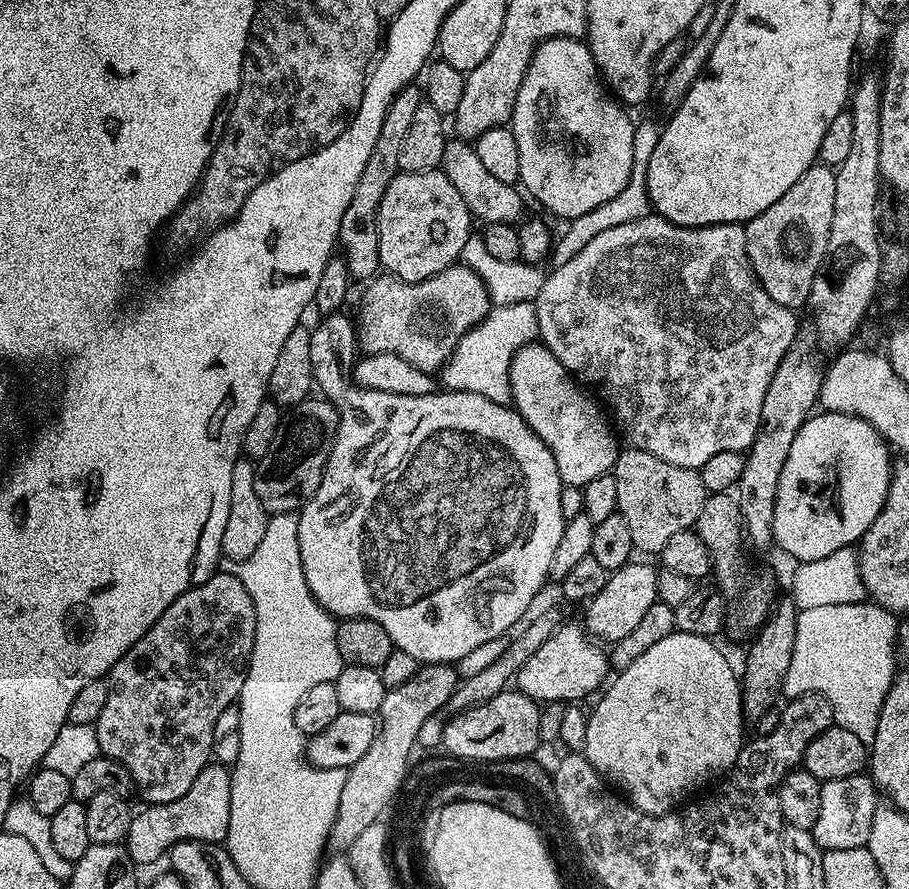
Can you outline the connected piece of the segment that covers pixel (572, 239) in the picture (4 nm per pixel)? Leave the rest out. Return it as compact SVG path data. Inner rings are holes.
M639 121L634 130L634 166L630 170L630 178L626 182L626 186L622 186L622 191L614 194L614 198L610 198L610 202L602 202L602 206L594 206L594 210L590 210L590 214L582 214L578 218L567 221L564 233L557 235L554 240L554 247L550 257L553 265L562 262L570 262L570 258L574 258L574 254L578 254L578 250L582 250L582 246L586 246L586 242L598 238L598 234L602 234L602 230L611 230L614 226L622 226L626 222L634 222L638 218L649 215L650 201L648 199L648 187L646 186L646 170L650 166L650 158L654 155L654 146L658 146L658 138L660 137L661 125L651 124L650 121Z

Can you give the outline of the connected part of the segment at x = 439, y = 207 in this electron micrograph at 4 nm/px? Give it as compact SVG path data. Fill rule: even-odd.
M443 170L431 172L402 172L396 173L394 182L386 186L384 197L378 210L378 254L380 267L385 273L396 276L406 282L422 282L451 264L461 259L466 240L474 233L474 217L472 211L462 202L462 194L454 190L454 182L446 178Z

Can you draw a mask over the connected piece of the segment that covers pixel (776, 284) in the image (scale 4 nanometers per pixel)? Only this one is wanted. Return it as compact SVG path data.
M817 162L774 202L762 214L758 214L753 220L744 224L746 234L746 254L752 263L754 274L759 278L760 284L782 306L793 310L800 310L807 305L808 295L814 286L814 278L819 276L828 254L830 242L830 222L834 222L834 178L835 171L827 165Z

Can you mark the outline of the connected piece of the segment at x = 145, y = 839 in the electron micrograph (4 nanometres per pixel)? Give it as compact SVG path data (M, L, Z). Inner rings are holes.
M209 762L206 767L194 778L194 786L182 794L182 798L174 798L174 802L165 804L150 804L140 809L133 815L128 831L126 847L133 864L143 866L152 864L155 860L165 859L166 853L183 840L201 840L204 844L218 844L228 839L228 827L230 826L230 790L232 789L231 771L217 762Z

